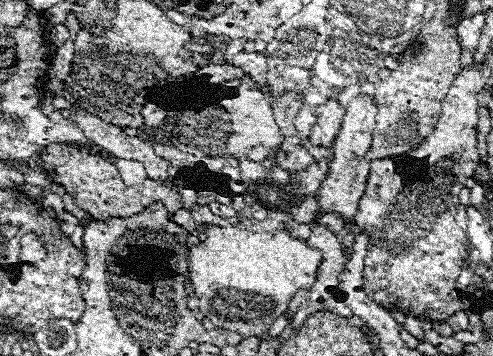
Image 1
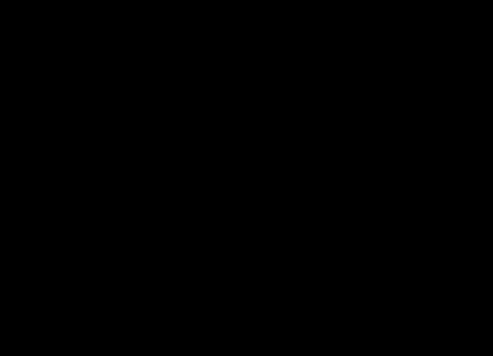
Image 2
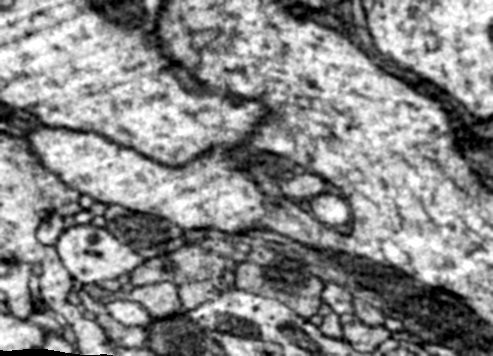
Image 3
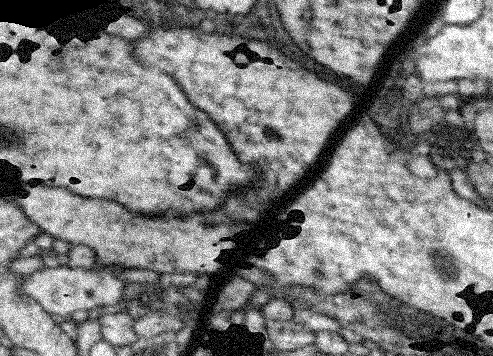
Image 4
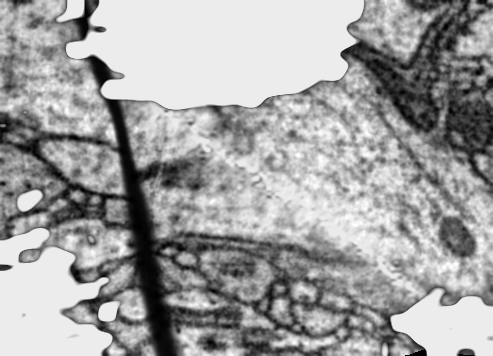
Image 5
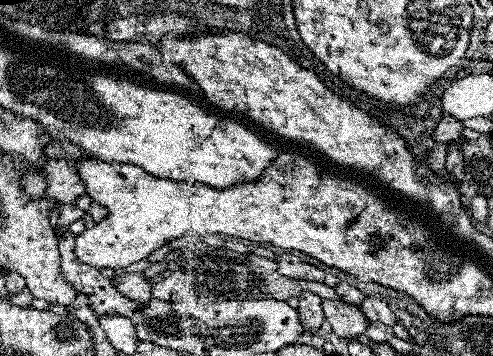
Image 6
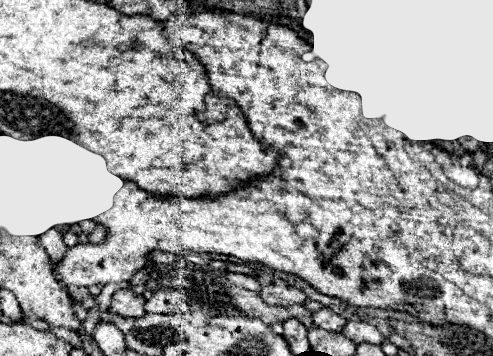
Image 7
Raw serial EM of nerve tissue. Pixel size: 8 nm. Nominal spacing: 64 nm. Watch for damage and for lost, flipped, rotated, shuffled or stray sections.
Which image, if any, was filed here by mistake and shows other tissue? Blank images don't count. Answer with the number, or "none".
1

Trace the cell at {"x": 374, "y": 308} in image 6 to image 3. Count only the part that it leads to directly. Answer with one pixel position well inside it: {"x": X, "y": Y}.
{"x": 365, "y": 312}

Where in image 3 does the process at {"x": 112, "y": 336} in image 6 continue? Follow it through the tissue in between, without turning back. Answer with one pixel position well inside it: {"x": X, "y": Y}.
{"x": 130, "y": 314}

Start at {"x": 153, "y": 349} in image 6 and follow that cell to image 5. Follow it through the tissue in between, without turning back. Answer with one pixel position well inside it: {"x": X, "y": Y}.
{"x": 133, "y": 335}

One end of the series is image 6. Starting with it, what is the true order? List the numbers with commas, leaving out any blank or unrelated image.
6, 7, 4, 5, 3

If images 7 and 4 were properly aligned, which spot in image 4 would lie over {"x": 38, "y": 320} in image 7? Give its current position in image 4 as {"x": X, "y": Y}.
{"x": 28, "y": 347}

